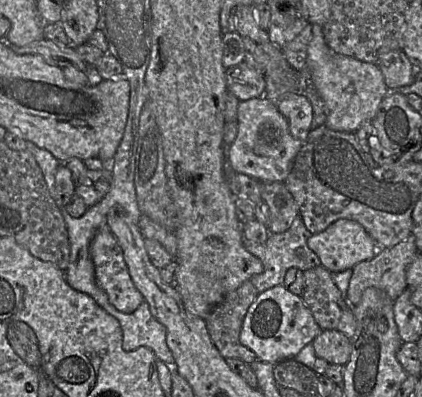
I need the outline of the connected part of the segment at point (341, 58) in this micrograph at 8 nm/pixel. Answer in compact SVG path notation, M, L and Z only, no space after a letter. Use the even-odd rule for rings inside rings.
M312 25L312 38L307 49L306 68L310 72L311 82L325 105L325 125L335 131L355 131L365 121L372 121L383 98L390 92L384 76L376 64L335 53L325 42L323 27Z

